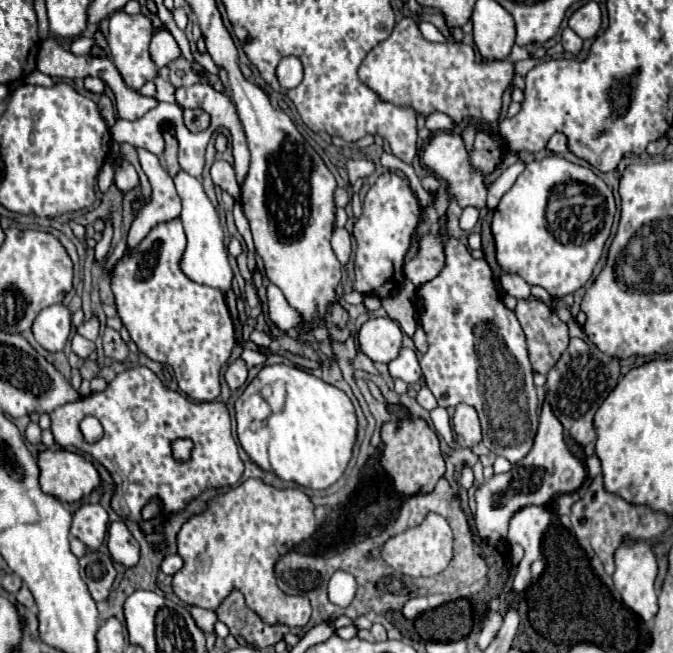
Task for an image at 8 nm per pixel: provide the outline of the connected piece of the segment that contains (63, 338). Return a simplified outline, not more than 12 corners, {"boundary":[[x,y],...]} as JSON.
{"boundary":[[64,305],[38,313],[32,333],[50,353],[62,351],[70,335]]}

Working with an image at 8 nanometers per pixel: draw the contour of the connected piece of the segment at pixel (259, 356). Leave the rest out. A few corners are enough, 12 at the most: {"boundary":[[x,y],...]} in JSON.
{"boundary":[[244,349],[240,359],[246,367],[262,365],[266,355],[262,351]]}

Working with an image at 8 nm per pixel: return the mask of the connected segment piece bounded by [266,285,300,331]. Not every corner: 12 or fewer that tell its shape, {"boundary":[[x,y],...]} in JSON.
{"boundary":[[268,285],[268,317],[280,331],[300,323],[282,291]]}

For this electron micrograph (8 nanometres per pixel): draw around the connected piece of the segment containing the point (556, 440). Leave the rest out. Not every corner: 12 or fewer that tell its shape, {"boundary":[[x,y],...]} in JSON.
{"boundary":[[548,403],[532,451],[476,487],[476,529],[506,539],[510,519],[586,479]]}

